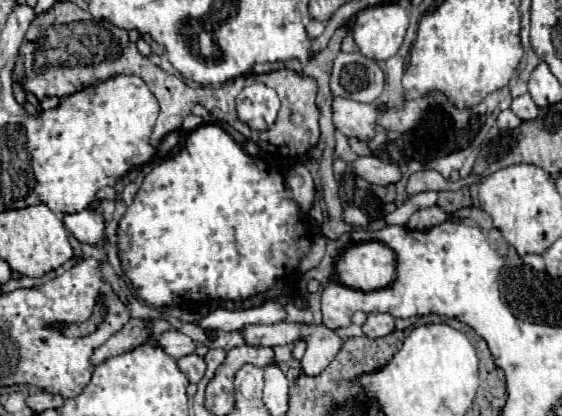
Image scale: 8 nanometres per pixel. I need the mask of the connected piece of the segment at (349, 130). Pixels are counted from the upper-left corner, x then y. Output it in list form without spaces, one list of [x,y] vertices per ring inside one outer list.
[[[334,99],[332,103],[334,125],[346,137],[370,141],[376,135],[376,107],[354,103],[352,99]]]

